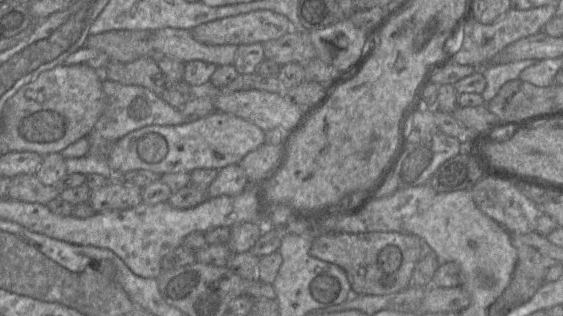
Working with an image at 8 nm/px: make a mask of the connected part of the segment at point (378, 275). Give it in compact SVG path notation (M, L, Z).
M404 231L328 233L312 240L310 255L341 267L350 283L351 295L394 295L411 285L420 250L420 238Z

